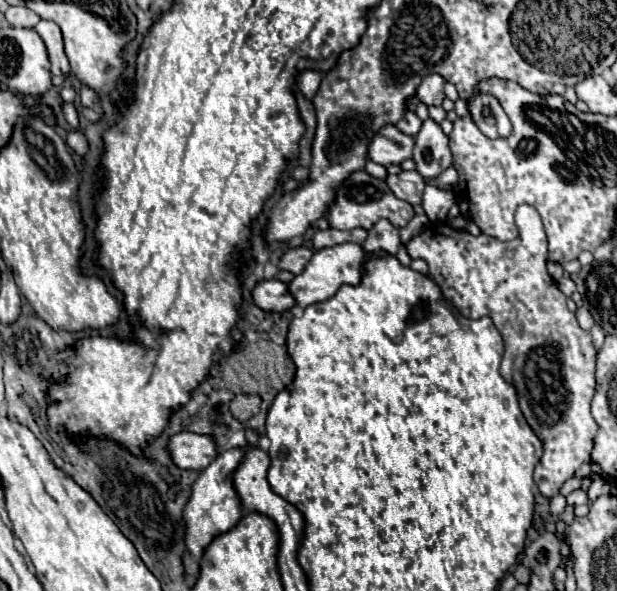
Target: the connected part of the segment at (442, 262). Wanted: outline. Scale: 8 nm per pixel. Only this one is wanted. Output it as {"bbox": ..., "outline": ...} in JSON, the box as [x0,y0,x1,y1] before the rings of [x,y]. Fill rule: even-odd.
{"bbox":[406,205,598,497],"outline":[[[520,205],[516,211],[518,237],[512,241],[498,241],[488,235],[470,235],[468,231],[456,231],[454,227],[440,223],[426,227],[420,235],[406,243],[406,251],[412,259],[424,259],[430,267],[430,277],[438,283],[442,295],[464,317],[480,319],[488,315],[504,339],[504,357],[500,373],[508,383],[516,383],[516,393],[524,419],[544,445],[544,455],[534,469],[534,483],[544,497],[554,497],[574,471],[590,461],[592,441],[598,431],[596,421],[590,415],[590,401],[594,397],[594,365],[596,349],[590,331],[584,331],[576,315],[566,307],[566,295],[558,289],[554,279],[546,271],[548,243],[538,211],[530,205]]]}

